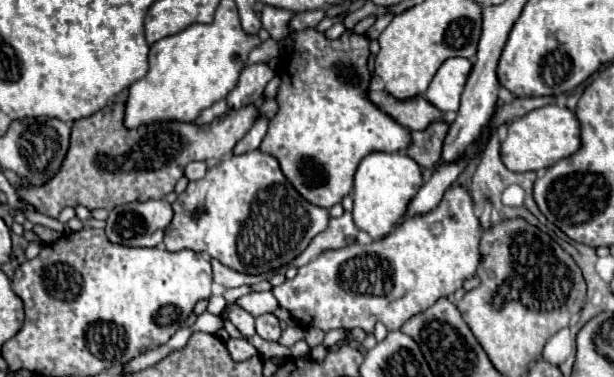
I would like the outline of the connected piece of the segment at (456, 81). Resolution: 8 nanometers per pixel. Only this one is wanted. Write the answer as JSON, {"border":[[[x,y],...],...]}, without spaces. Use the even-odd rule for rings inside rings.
{"border":[[[448,58],[436,72],[426,90],[426,100],[442,112],[458,110],[460,94],[464,90],[472,62],[468,58]]]}

